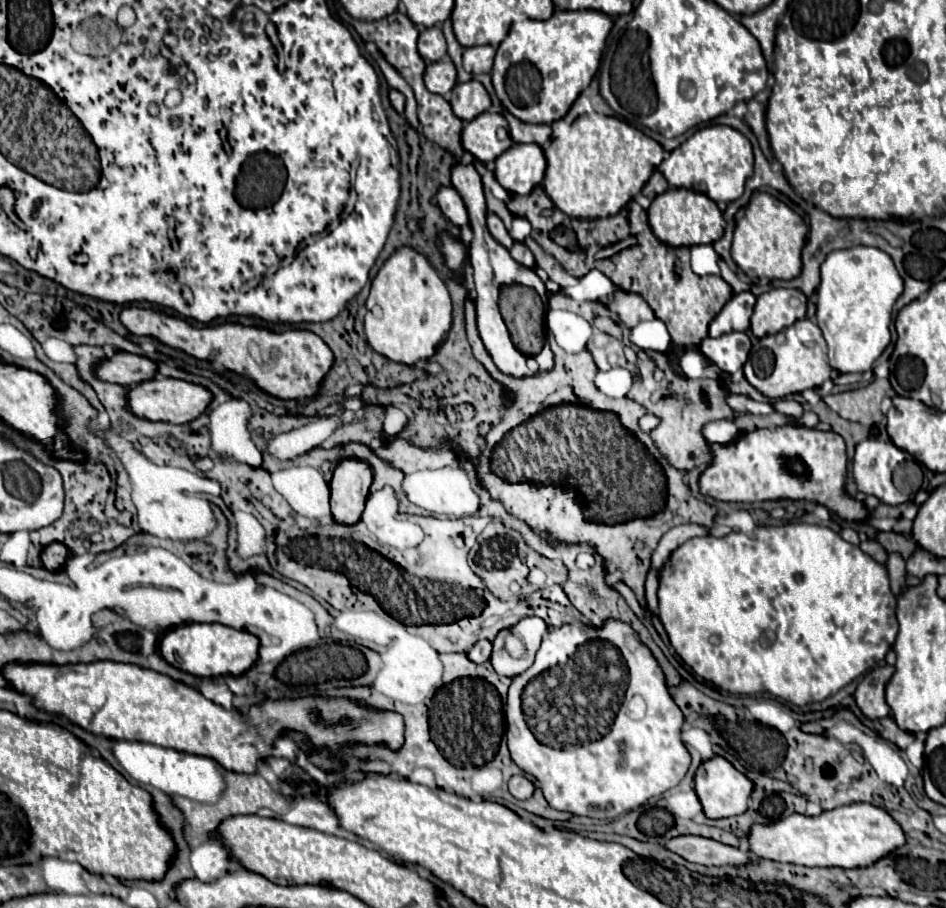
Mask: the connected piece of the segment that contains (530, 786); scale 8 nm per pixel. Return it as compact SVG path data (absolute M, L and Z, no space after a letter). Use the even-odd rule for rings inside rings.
M514 775L510 779L510 793L516 797L516 799L530 799L532 793L534 793L534 783L530 779L526 779L524 775Z

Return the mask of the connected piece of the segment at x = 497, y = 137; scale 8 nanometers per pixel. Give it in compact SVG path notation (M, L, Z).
M482 113L482 117L476 117L474 121L468 121L462 129L462 145L466 151L470 151L476 159L482 163L492 163L498 155L502 155L508 147L512 147L512 137L508 131L508 121L502 115L496 113Z

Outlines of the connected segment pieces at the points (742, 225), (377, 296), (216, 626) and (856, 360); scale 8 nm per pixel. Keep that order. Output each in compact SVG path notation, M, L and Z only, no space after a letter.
M756 191L750 203L736 213L736 231L732 241L732 259L753 281L760 278L790 280L800 273L800 251L806 243L806 225L802 217L770 193Z
M404 245L388 257L372 281L364 329L374 351L392 361L414 365L418 359L432 357L446 339L452 323L450 313L452 301L446 283L422 253Z
M186 623L172 627L160 641L162 657L180 671L186 671L194 677L210 679L220 675L242 677L246 675L258 661L260 641L244 629L232 629L220 623Z
M866 245L838 249L820 265L820 279L816 317L828 343L830 365L840 373L870 371L892 339L892 307L904 289L892 257L878 247Z

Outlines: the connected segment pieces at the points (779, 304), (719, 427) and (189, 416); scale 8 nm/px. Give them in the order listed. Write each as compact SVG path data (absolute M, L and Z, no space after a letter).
M770 289L758 297L750 329L756 337L774 335L806 315L806 295L798 289Z
M712 421L710 425L706 425L706 429L702 429L702 433L706 433L706 439L710 443L718 445L728 445L740 435L738 427L732 421Z
M160 377L152 381L144 381L142 385L130 387L128 393L128 403L134 415L146 417L150 421L168 421L168 423L190 423L196 417L200 417L206 407L212 401L212 391L206 389L204 385L188 383L182 379L170 379L170 377Z

